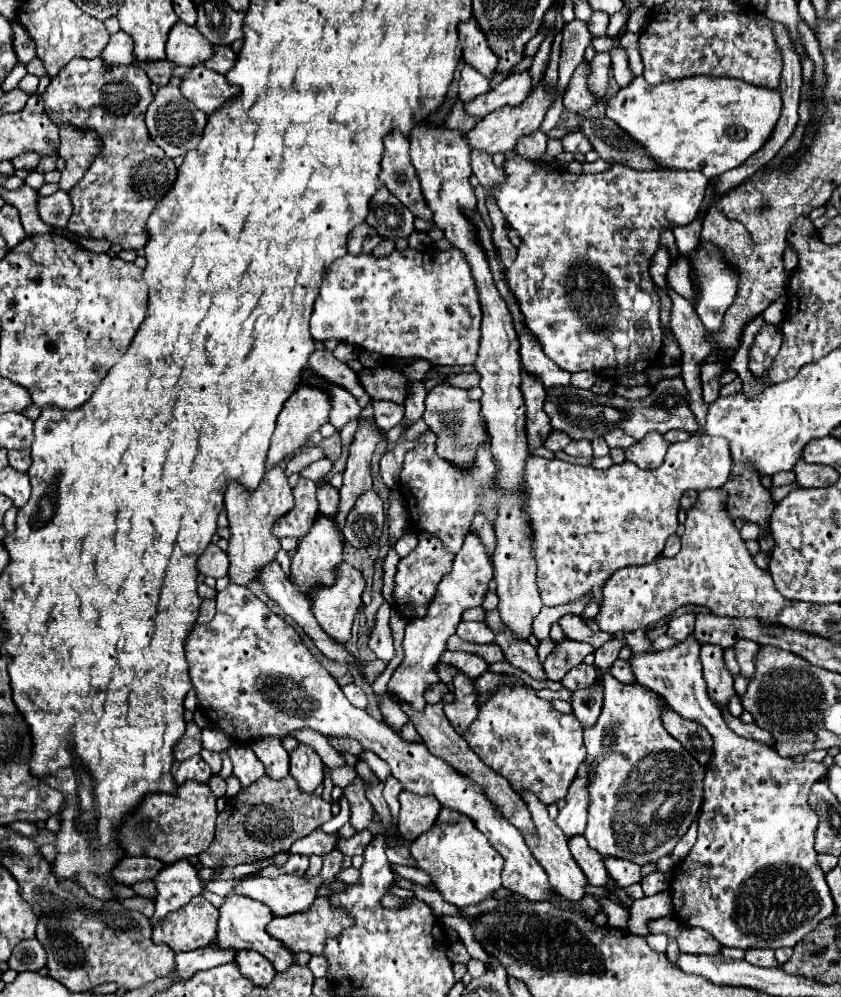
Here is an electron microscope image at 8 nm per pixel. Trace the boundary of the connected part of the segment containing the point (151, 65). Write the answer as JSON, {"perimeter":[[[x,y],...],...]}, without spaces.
{"perimeter":[[[156,60],[156,62],[134,62],[136,66],[140,66],[146,74],[148,74],[148,78],[154,82],[154,84],[158,84],[158,86],[164,86],[164,84],[168,84],[168,80],[170,80],[170,74],[172,74],[172,64],[170,62],[166,62],[166,60]]]}

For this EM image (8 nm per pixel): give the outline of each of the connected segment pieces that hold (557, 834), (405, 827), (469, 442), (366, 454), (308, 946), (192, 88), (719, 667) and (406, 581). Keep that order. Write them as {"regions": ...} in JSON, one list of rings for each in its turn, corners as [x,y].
{"regions":[[[[524,794],[524,802],[528,804],[528,810],[532,814],[532,820],[536,824],[536,834],[534,836],[524,836],[524,840],[528,842],[528,848],[532,850],[534,858],[542,864],[542,868],[546,870],[548,874],[548,882],[552,886],[552,890],[556,894],[560,894],[562,898],[566,900],[580,900],[584,898],[586,894],[586,876],[582,874],[580,866],[576,864],[574,856],[570,854],[570,848],[568,848],[568,838],[564,838],[564,832],[556,826],[556,822],[550,820],[548,812],[546,812],[546,806],[538,800],[538,798],[532,798],[532,794]]],[[[402,790],[400,792],[400,814],[398,814],[398,832],[406,842],[414,842],[422,832],[430,830],[440,814],[440,802],[432,796],[420,796]]],[[[448,384],[434,386],[426,396],[426,410],[422,418],[438,436],[436,452],[440,452],[442,458],[456,462],[458,466],[468,466],[468,462],[472,462],[474,458],[476,446],[480,446],[480,442],[484,442],[486,438],[486,430],[480,426],[480,402],[468,400],[466,390],[462,388],[452,388]]],[[[358,420],[358,430],[354,434],[354,442],[350,446],[350,456],[344,470],[344,484],[340,488],[340,508],[334,520],[338,522],[340,530],[344,526],[344,520],[348,512],[352,510],[356,498],[372,488],[372,476],[370,476],[370,458],[376,446],[384,440],[382,432],[374,426],[370,420]]],[[[320,896],[316,898],[314,906],[308,908],[308,914],[294,914],[292,918],[274,918],[268,926],[266,932],[276,938],[286,950],[290,952],[308,952],[308,954],[322,954],[322,948],[328,938],[334,938],[344,930],[344,926],[352,926],[352,918],[348,914],[340,914],[340,910],[332,910],[328,898]]],[[[202,64],[192,66],[182,76],[180,90],[186,100],[190,100],[198,110],[206,114],[212,114],[218,106],[222,106],[238,92],[238,88],[230,86],[222,74],[212,72]]],[[[704,644],[700,650],[700,660],[702,660],[702,670],[704,670],[704,680],[708,686],[708,696],[710,700],[720,708],[728,708],[730,698],[736,694],[734,692],[734,680],[724,664],[722,650],[720,646],[708,646]]],[[[418,534],[416,550],[398,562],[398,570],[394,576],[394,602],[396,602],[396,610],[404,618],[414,620],[424,616],[428,604],[434,600],[440,578],[452,568],[452,558],[454,554],[446,552],[438,538],[430,534]]]]}

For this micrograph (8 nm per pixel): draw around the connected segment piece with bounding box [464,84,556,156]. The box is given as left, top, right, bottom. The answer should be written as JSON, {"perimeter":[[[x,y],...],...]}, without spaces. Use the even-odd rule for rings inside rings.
{"perimeter":[[[540,84],[538,88],[534,88],[534,92],[520,106],[514,106],[514,108],[504,106],[500,110],[494,110],[492,114],[484,116],[482,120],[478,120],[478,124],[470,132],[464,134],[466,142],[470,144],[470,150],[480,150],[480,152],[486,152],[490,156],[494,156],[498,152],[512,150],[520,138],[538,130],[548,106],[554,102],[554,96],[556,96],[556,90],[546,90],[544,84]]]}

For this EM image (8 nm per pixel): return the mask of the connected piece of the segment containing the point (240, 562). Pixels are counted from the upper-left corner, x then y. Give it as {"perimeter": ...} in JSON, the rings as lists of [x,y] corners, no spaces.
{"perimeter":[[[274,464],[264,478],[260,480],[258,488],[254,492],[250,492],[244,484],[236,482],[236,480],[228,480],[226,484],[226,512],[228,512],[228,522],[230,522],[230,546],[226,550],[228,558],[230,558],[230,582],[246,586],[248,582],[254,580],[258,568],[266,566],[268,562],[274,560],[276,552],[280,550],[280,540],[272,538],[272,522],[280,516],[284,516],[284,512],[288,512],[294,506],[294,498],[292,498],[292,488],[288,484],[288,476],[286,472]]]}

